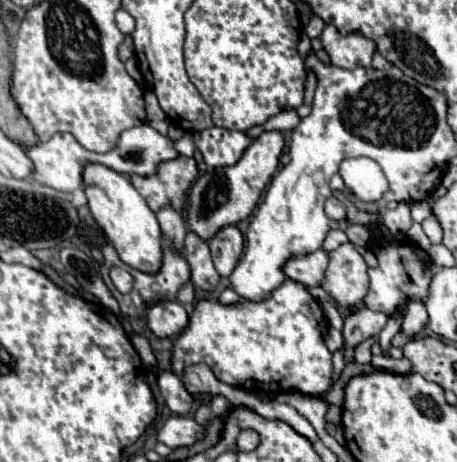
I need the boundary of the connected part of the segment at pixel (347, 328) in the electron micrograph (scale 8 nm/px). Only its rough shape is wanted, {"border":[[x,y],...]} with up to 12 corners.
{"border":[[368,307],[344,319],[344,363],[354,361],[354,349],[380,335],[388,317]]}

